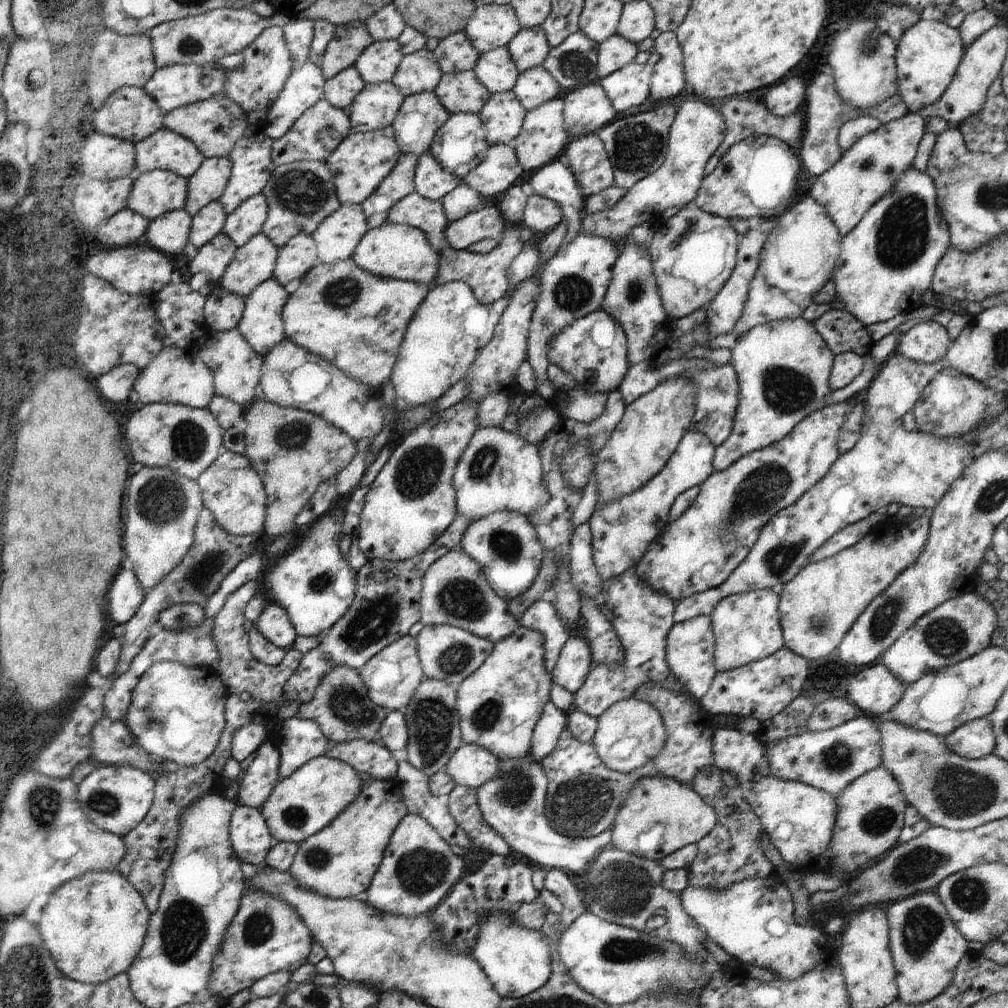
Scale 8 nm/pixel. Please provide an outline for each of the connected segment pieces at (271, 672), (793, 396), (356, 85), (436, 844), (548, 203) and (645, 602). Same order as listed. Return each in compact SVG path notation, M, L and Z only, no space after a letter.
M260 579L244 583L244 586L236 589L236 592L233 592L226 599L222 610L216 615L211 632L219 654L219 666L216 673L228 689L230 695L240 695L242 692L248 692L251 698L257 701L266 704L269 702L276 703L279 706L279 711L274 716L274 719L285 720L294 717L300 705L297 703L288 703L283 698L283 688L288 682L288 679L295 673L304 655L292 647L287 650L282 662L275 667L265 665L252 656L249 645L249 634L244 631L243 627L244 621L246 620L244 618L244 608L246 608L246 604L260 590Z
M803 317L776 319L753 326L740 335L731 348L730 362L739 380L739 401L730 436L716 447L712 461L715 470L726 470L744 455L778 442L810 413L820 410L825 398L832 392L828 379L834 357L813 323Z
M348 67L332 78L325 79L323 98L332 106L346 111L366 85L356 67Z
M408 813L390 837L390 842L384 850L384 858L379 864L376 874L372 877L368 890L359 897L369 905L374 906L383 913L413 917L432 911L445 899L451 888L463 877L466 864L463 854L452 848L440 835L426 822L422 816Z
M531 192L527 197L521 225L534 233L546 232L548 228L556 227L562 217L563 212L557 202Z
M588 523L578 525L574 529L570 541L569 571L579 596L584 593L594 600L600 612L614 627L625 652L620 668L614 663L608 663L597 664L590 669L584 684L573 694L571 711L579 710L598 718L613 704L634 697L639 687L648 683L660 683L666 690L684 695L693 705L699 704L697 698L678 682L666 660L667 636L675 625L673 616L676 602L644 583L635 568L603 579L591 557L591 530Z

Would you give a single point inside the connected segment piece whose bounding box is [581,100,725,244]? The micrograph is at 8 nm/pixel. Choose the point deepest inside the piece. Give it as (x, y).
(698, 129)

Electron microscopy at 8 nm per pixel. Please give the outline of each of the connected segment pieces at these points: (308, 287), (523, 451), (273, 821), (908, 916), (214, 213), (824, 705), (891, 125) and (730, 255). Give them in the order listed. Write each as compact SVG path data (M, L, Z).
M351 258L332 264L318 264L304 276L297 291L287 298L282 309L286 338L317 354L357 381L374 389L389 380L408 323L424 300L430 286L424 283L384 278L362 270Z
M479 427L472 435L468 446L458 459L453 474L458 514L471 521L477 521L490 513L503 511L521 512L528 516L540 505L548 502L549 494L543 483L543 470L537 445L526 442L514 432L505 431L502 427Z
M322 755L304 763L296 772L280 779L275 784L274 790L260 808L272 838L278 843L301 843L313 834L320 832L348 806L349 802L352 802L359 795L361 782L358 772L341 760Z
M934 891L889 904L885 915L889 922L889 949L896 971L898 1000L917 1005L936 998L950 986L958 963L969 950L964 935L954 926Z
M218 201L208 203L192 217L188 242L197 250L223 232L227 214Z
M832 698L816 704L807 722L808 731L822 731L840 726L860 715L860 710L850 701Z
M915 113L880 125L852 145L831 169L821 174L810 194L820 203L843 237L862 220L864 213L892 188L897 178L912 167L918 145L925 133L925 120Z
M686 207L654 232L646 247L668 318L688 316L711 303L734 270L737 246L741 241L729 220L698 207Z

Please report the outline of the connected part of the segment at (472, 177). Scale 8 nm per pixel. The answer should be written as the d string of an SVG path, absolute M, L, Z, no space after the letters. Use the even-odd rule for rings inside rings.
M490 145L486 158L462 180L481 194L483 200L492 198L518 183L519 176L512 171L518 164L512 145Z

